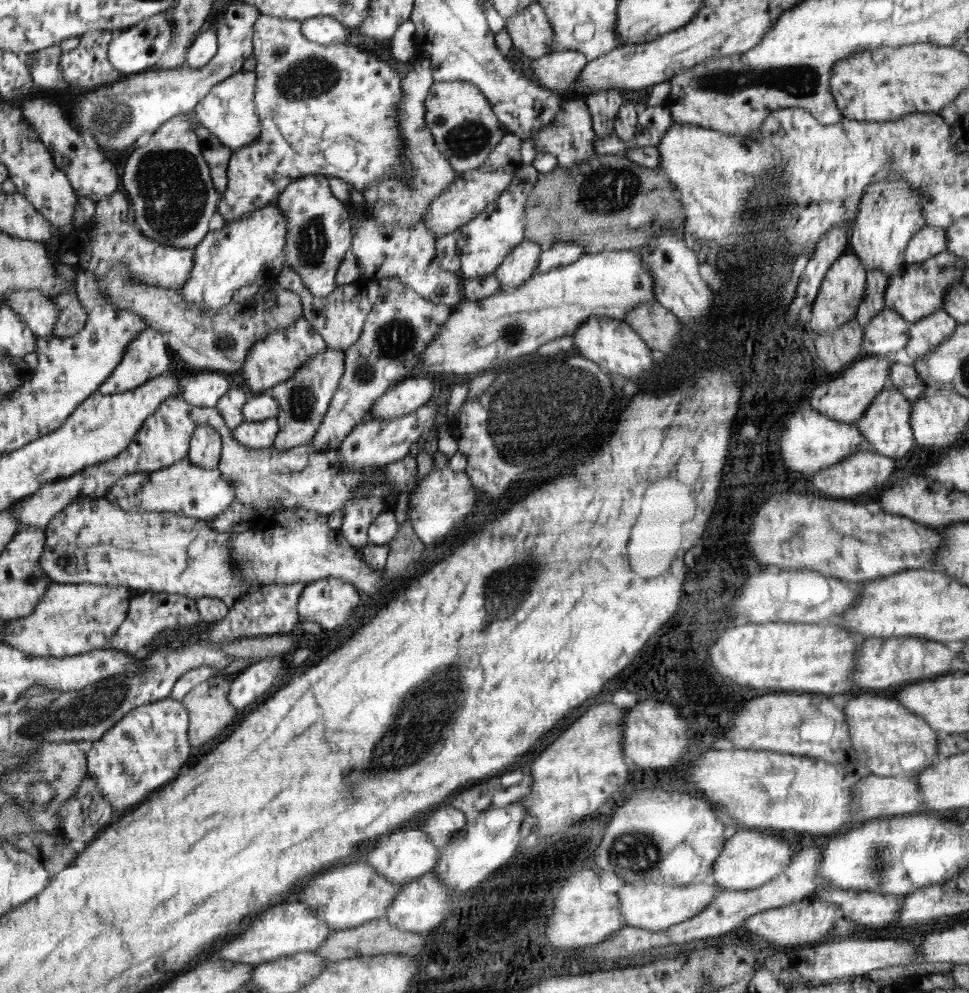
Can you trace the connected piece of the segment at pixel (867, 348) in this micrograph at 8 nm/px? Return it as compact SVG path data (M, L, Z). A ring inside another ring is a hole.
M883 309L863 327L863 356L886 355L906 348L910 339L909 324L896 311Z

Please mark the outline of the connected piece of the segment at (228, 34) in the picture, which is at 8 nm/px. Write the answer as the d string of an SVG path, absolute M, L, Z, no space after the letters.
M237 2L228 7L224 15L213 27L218 36L219 46L217 53L204 65L197 69L184 66L176 70L155 70L148 69L142 73L127 75L109 85L101 85L92 89L89 93L72 94L73 90L68 87L68 81L62 79L63 72L60 69L60 56L62 52L54 49L51 51L43 51L32 53L34 63L30 67L32 80L40 89L55 90L57 97L67 96L74 102L72 104L72 114L68 116L71 125L83 137L83 140L90 147L96 149L106 148L106 150L120 151L132 146L142 136L148 132L156 132L163 126L167 120L174 118L180 114L194 112L194 108L200 101L207 96L215 84L222 83L224 79L231 78L230 74L236 74L242 70L242 64L246 62L246 58L254 55L254 32L255 22L259 19L261 12L256 5Z

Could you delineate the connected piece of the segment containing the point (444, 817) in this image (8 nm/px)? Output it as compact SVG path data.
M442 806L436 808L424 823L420 824L420 831L427 834L439 849L454 840L454 835L467 826L465 814L453 807Z

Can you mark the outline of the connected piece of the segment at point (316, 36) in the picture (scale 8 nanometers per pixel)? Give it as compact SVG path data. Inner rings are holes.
M317 16L311 19L300 21L302 24L303 35L315 43L323 45L332 42L346 42L346 34L349 30L332 16Z

